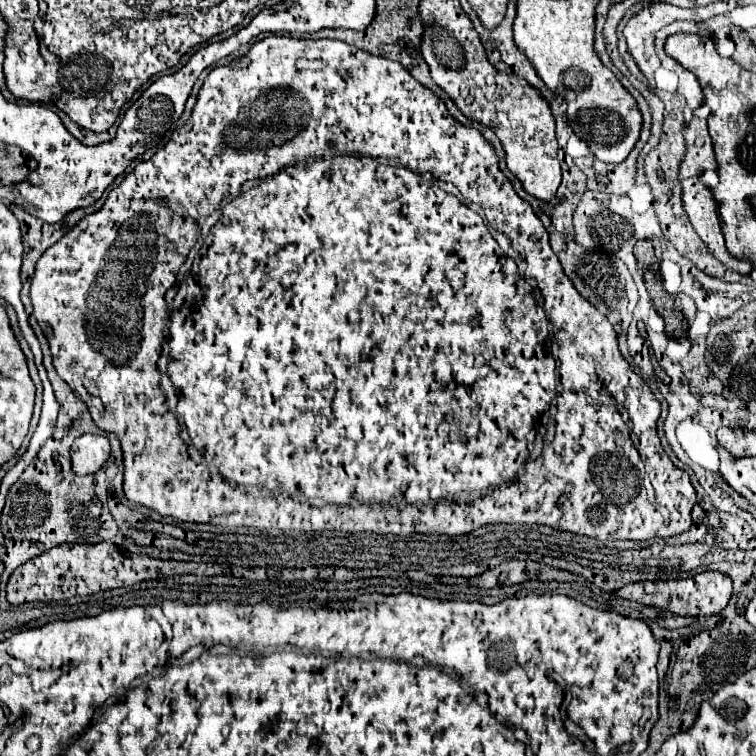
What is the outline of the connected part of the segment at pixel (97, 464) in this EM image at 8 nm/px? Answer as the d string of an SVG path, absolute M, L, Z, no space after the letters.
M81 435L71 445L71 463L75 475L93 475L109 459L109 439L105 435Z

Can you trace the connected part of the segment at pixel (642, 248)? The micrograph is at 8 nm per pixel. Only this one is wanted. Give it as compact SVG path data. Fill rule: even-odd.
M637 241L635 255L637 255L637 261L643 269L649 269L655 263L655 253L653 253L651 241Z

